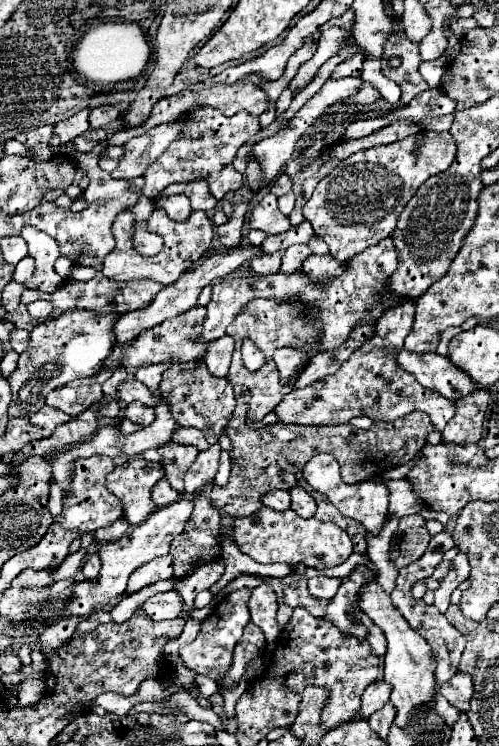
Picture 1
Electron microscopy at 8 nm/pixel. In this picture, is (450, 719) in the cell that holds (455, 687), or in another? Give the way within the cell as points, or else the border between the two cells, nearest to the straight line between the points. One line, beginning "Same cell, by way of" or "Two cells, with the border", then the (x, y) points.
Two cells, with the border (437, 689), (453, 707), (462, 712)

